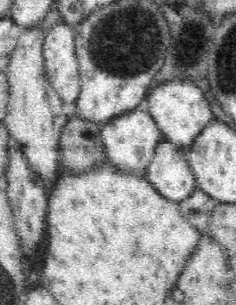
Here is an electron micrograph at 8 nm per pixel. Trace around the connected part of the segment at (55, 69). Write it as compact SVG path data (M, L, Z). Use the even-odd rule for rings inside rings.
M60 17L56 21L56 25L46 32L42 54L44 54L44 65L47 71L48 81L54 87L54 90L58 92L60 99L64 103L75 103L81 90L79 61L74 47L75 38L73 27L68 26L68 23L64 22L62 17Z

